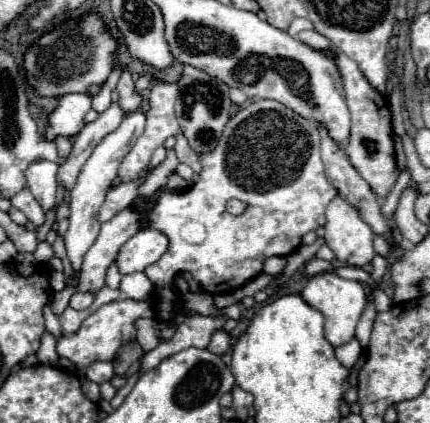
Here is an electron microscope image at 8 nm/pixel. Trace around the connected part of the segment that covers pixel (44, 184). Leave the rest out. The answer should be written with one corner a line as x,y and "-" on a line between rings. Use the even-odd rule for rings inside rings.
41,160
33,162
25,172
27,186
45,212
57,208
57,180
55,180
57,168
59,166
55,162

